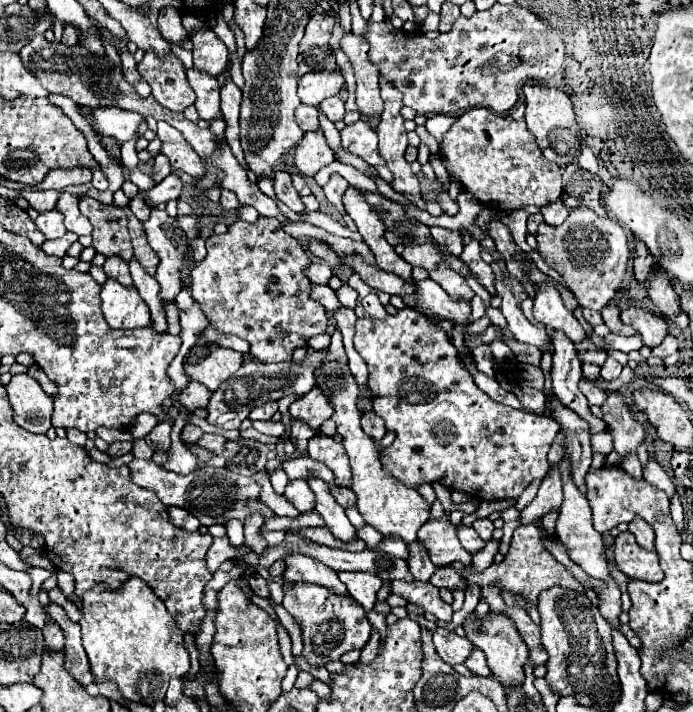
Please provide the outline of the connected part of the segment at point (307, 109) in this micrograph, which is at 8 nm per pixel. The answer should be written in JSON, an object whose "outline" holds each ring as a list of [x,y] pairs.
{"outline":[[[301,104],[297,110],[295,110],[295,118],[297,118],[297,124],[303,132],[309,132],[309,130],[317,130],[319,128],[319,120],[317,120],[317,108],[315,106],[307,106],[307,104]]]}

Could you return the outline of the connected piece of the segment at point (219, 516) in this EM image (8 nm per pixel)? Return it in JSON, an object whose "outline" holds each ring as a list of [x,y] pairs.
{"outline":[[[131,460],[127,466],[131,470],[131,480],[137,486],[153,490],[165,506],[185,508],[195,518],[199,518],[199,522],[203,526],[221,524],[221,522],[227,522],[231,518],[245,520],[247,516],[255,514],[255,512],[261,512],[267,520],[275,518],[275,514],[269,508],[265,508],[263,504],[257,502],[257,496],[261,492],[261,484],[257,484],[253,478],[235,474],[227,468],[207,466],[207,468],[201,468],[201,470],[193,470],[187,476],[181,476],[181,474],[163,470],[153,460]]]}

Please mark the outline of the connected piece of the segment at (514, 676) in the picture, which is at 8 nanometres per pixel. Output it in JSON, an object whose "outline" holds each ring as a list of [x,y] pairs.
{"outline":[[[487,612],[483,618],[477,618],[475,614],[469,614],[463,622],[465,636],[485,652],[487,664],[493,670],[493,676],[503,684],[503,686],[513,686],[525,680],[523,674],[523,662],[529,656],[529,650],[521,638],[521,634],[515,630],[515,624],[507,614],[497,614],[497,612]]]}

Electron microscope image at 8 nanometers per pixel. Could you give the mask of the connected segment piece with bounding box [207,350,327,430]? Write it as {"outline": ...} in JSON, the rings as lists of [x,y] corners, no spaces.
{"outline":[[[315,350],[309,352],[307,358],[299,364],[299,362],[287,362],[283,364],[283,368],[277,368],[273,364],[263,364],[257,360],[249,360],[245,362],[229,380],[225,380],[215,392],[213,392],[213,400],[207,406],[209,416],[207,422],[225,430],[239,430],[241,422],[249,416],[249,410],[253,410],[255,406],[261,406],[265,402],[277,402],[285,396],[303,396],[307,394],[311,388],[315,388],[315,370],[319,366],[323,366],[327,352],[325,350]]]}

